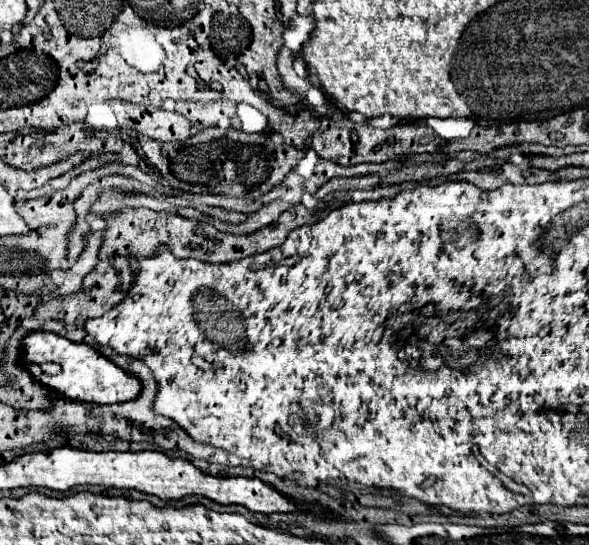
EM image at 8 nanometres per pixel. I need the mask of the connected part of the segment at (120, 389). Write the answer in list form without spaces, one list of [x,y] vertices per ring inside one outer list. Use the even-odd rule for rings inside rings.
[[[34,331],[22,341],[22,347],[24,347],[22,361],[24,361],[26,369],[34,375],[34,379],[48,385],[50,389],[58,391],[66,399],[86,401],[86,403],[94,401],[100,405],[124,403],[124,401],[136,399],[142,391],[142,381],[136,375],[126,373],[124,369],[114,365],[110,359],[106,359],[102,353],[98,353],[94,347],[90,347],[86,343],[76,343],[76,341],[70,341],[66,337],[60,337],[56,333],[48,333],[48,331]],[[44,363],[58,363],[62,367],[62,371],[56,375],[46,375],[42,371]]]

